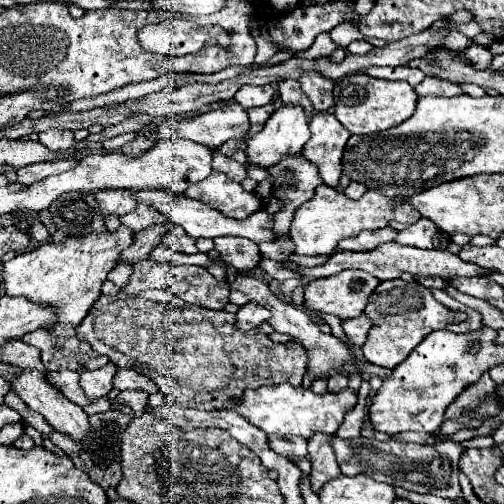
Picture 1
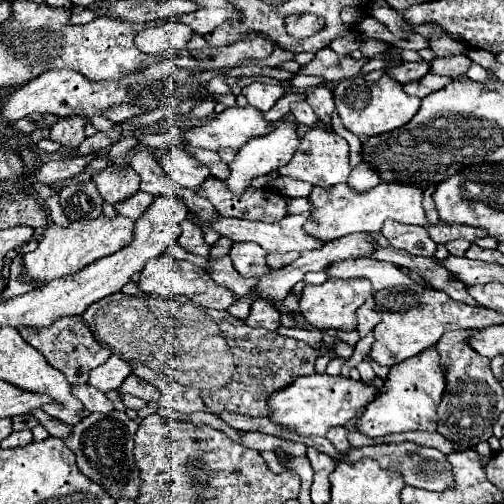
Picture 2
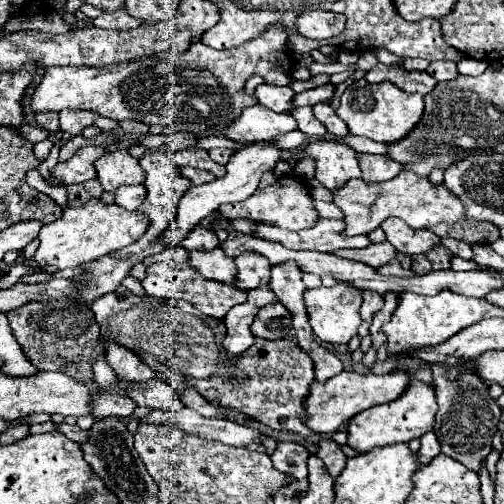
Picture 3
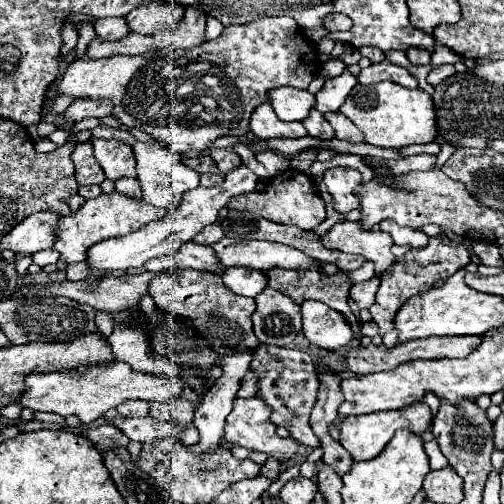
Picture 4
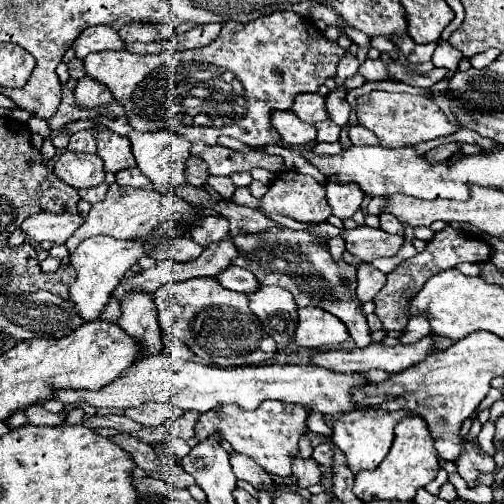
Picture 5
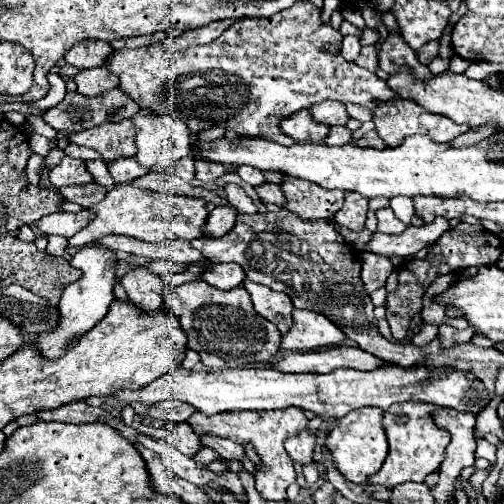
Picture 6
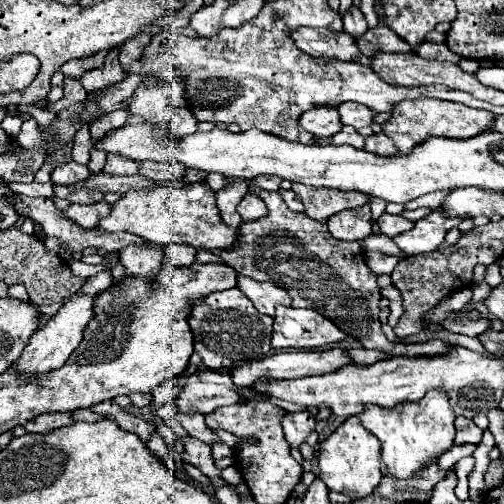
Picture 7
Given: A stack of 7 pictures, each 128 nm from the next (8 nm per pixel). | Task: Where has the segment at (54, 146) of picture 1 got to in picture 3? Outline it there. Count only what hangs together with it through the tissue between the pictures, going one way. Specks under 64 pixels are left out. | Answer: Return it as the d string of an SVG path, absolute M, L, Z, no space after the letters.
M64 110L60 112L60 130L68 136L78 136L84 128L92 126L96 118L98 114L88 110Z

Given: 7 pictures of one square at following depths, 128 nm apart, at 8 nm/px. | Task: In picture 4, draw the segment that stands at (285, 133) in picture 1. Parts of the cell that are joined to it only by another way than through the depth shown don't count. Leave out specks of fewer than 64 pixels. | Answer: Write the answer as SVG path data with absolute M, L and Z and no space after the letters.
M240 164L234 170L230 170L224 176L224 182L218 186L214 186L214 188L198 186L194 190L188 190L184 194L182 204L176 210L172 210L166 218L162 218L158 222L150 222L144 228L140 228L138 232L132 232L128 236L110 238L110 240L102 240L102 242L94 244L88 250L88 264L94 268L94 274L88 280L94 282L98 278L98 274L104 270L128 270L128 268L142 266L150 258L156 258L162 254L174 254L184 242L190 242L204 226L214 224L220 208L224 208L230 198L252 192L256 188L256 182L258 182L258 176L246 164Z

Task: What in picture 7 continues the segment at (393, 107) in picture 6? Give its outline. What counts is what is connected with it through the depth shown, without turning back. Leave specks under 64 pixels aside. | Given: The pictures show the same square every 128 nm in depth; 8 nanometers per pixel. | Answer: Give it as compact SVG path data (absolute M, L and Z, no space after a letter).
M418 98L418 100L402 100L392 108L390 118L382 124L382 132L396 144L400 152L410 152L412 146L424 142L428 136L444 136L444 138L472 138L476 134L482 134L490 122L494 120L494 114L480 108L468 108L464 104L456 102L444 102L436 98Z

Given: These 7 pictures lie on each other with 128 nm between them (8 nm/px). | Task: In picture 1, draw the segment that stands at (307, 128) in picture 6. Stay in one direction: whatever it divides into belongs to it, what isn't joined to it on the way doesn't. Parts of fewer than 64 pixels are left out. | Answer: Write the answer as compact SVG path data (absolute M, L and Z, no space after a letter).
M230 102L196 118L162 122L158 126L158 138L186 138L210 148L220 148L230 138L242 138L246 130L248 114L240 104Z

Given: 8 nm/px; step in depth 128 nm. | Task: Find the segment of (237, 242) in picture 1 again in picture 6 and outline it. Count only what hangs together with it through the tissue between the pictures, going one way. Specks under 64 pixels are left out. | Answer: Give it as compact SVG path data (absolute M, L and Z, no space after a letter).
M212 264L202 276L204 282L220 290L232 290L236 286L242 286L244 278L244 270L238 264Z

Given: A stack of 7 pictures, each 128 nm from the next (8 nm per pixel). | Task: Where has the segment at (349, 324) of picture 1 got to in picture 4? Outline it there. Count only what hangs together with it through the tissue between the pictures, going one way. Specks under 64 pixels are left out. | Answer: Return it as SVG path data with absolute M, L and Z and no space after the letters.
M372 278L372 280L366 280L366 282L360 282L360 284L352 286L350 296L358 304L360 310L362 308L370 308L374 304L374 296L378 292L378 286L380 286L378 278Z

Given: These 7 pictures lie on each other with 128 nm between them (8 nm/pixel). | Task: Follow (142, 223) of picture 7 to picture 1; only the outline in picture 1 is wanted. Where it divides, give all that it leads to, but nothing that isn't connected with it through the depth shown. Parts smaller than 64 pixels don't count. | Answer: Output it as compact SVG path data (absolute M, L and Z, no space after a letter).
M120 226L118 232L100 232L86 238L66 238L66 242L44 244L32 252L24 252L8 260L2 268L2 290L8 296L22 296L42 306L50 306L56 312L56 322L46 330L54 330L58 324L78 326L92 304L100 298L100 286L106 274L118 264L118 256L132 244L132 232Z

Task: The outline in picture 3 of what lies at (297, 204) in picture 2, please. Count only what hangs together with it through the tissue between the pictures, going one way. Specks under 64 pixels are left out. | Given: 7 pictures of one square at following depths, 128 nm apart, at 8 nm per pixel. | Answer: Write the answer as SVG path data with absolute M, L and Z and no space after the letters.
M314 200L314 208L316 208L316 212L322 216L322 218L342 218L342 212L340 212L340 208L336 206L336 204L332 204L332 202L320 202L320 200Z

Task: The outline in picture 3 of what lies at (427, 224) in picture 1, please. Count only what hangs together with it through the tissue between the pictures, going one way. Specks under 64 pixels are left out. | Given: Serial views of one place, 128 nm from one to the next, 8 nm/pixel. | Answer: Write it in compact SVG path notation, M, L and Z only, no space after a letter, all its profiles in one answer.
M388 218L380 224L380 228L386 232L386 240L402 254L414 256L430 252L436 244L440 244L440 238L428 230L414 230L402 220Z

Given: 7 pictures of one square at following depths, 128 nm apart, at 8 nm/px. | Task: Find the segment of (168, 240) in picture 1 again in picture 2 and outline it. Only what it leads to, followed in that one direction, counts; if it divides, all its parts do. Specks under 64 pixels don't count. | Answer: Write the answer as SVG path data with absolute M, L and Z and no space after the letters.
M184 220L182 222L182 232L178 236L178 244L186 250L186 252L192 252L192 254L198 254L198 256L208 256L210 252L210 246L204 242L202 238L202 230L198 226L194 226L190 220Z

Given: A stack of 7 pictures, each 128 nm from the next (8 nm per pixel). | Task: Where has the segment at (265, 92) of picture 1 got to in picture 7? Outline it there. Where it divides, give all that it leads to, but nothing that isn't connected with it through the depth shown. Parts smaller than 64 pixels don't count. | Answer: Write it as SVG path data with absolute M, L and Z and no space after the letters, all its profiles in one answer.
M344 102L340 106L336 106L336 110L340 112L340 120L344 126L354 126L356 130L362 126L370 126L374 112L362 104L356 102Z

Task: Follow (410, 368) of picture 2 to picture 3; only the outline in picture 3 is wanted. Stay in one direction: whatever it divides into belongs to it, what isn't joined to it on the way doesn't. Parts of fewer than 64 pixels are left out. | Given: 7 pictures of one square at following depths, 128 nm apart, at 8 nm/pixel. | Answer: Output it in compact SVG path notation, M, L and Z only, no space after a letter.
M410 380L408 392L404 392L404 396L398 396L398 400L392 400L392 404L380 404L376 408L368 408L360 412L360 416L354 416L350 420L348 444L360 452L368 452L376 446L386 446L392 442L408 442L434 428L436 410L438 404L436 404L436 394L432 392L432 384Z

